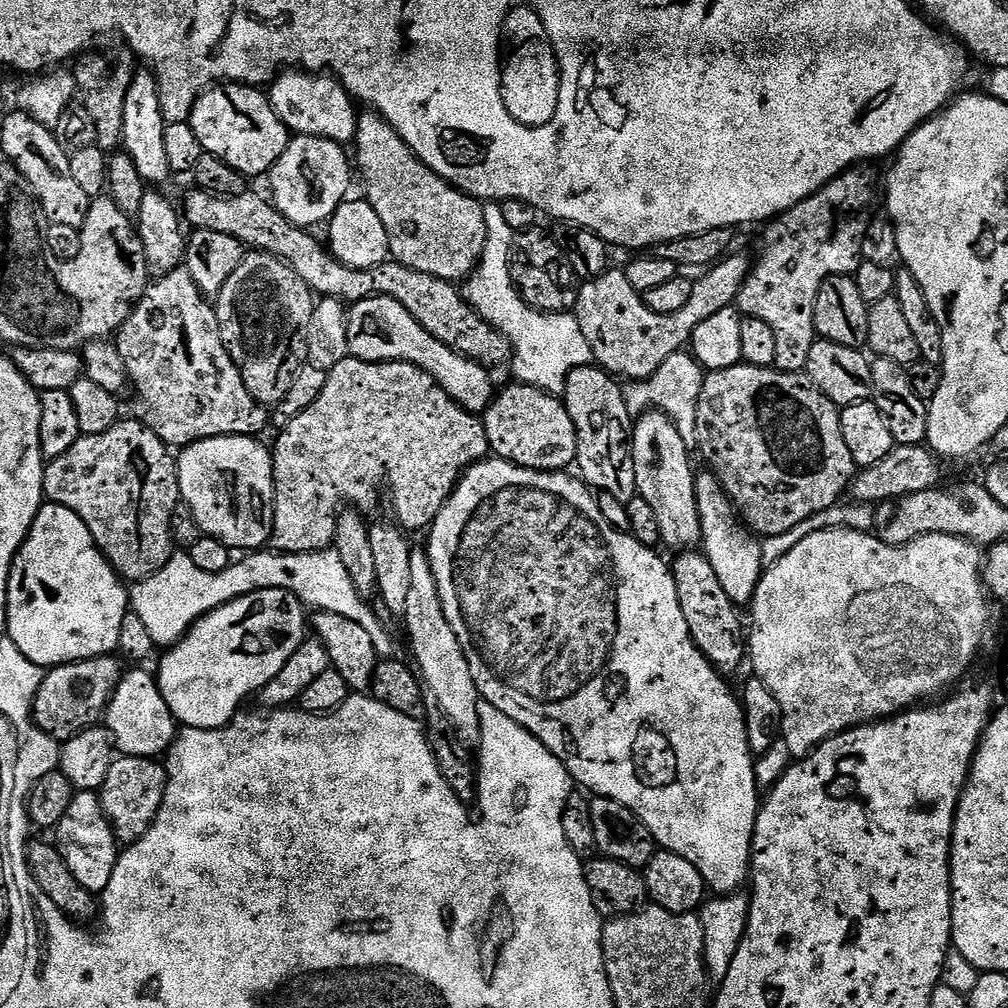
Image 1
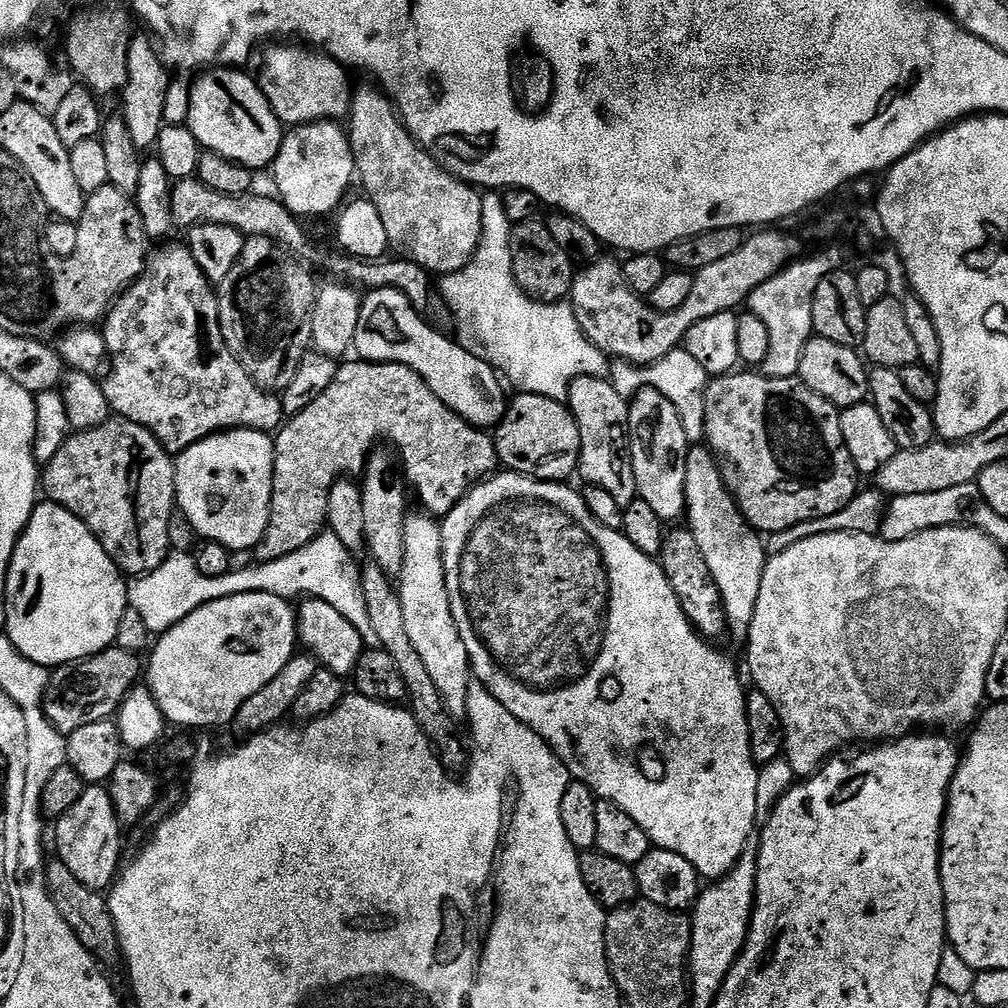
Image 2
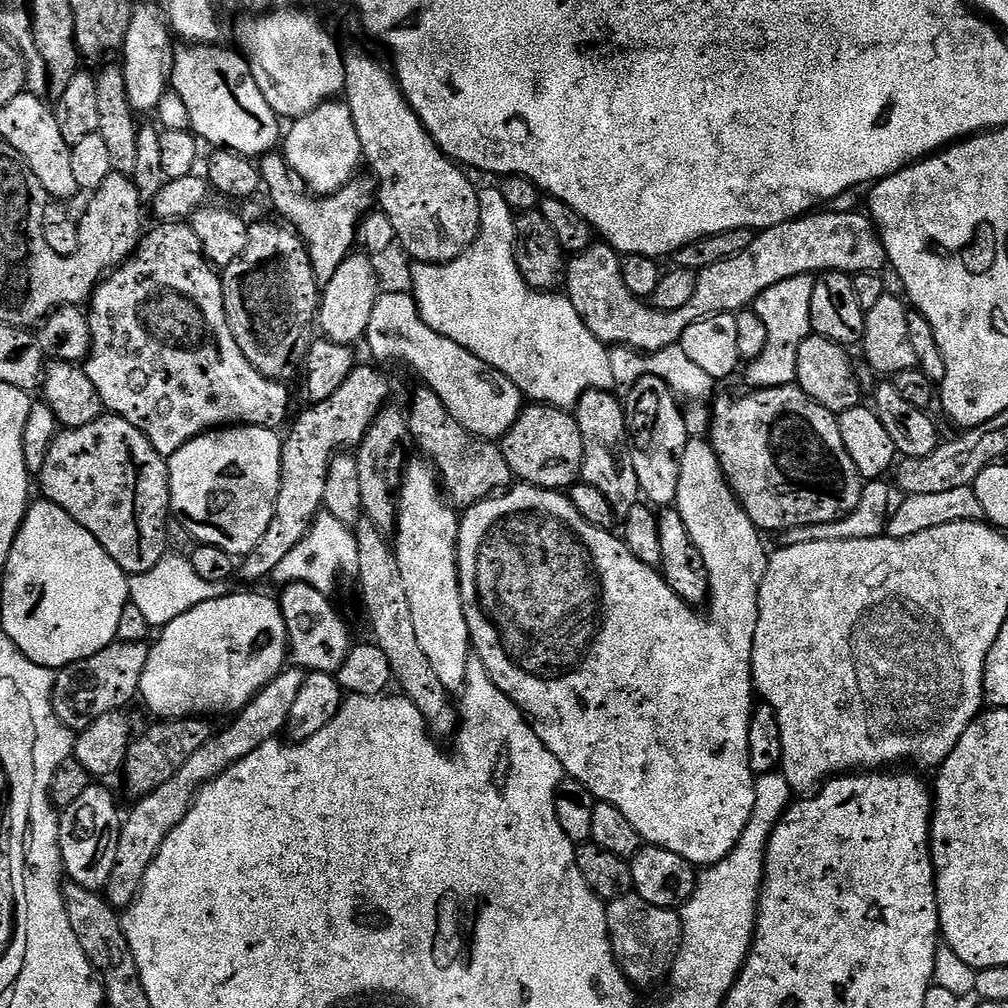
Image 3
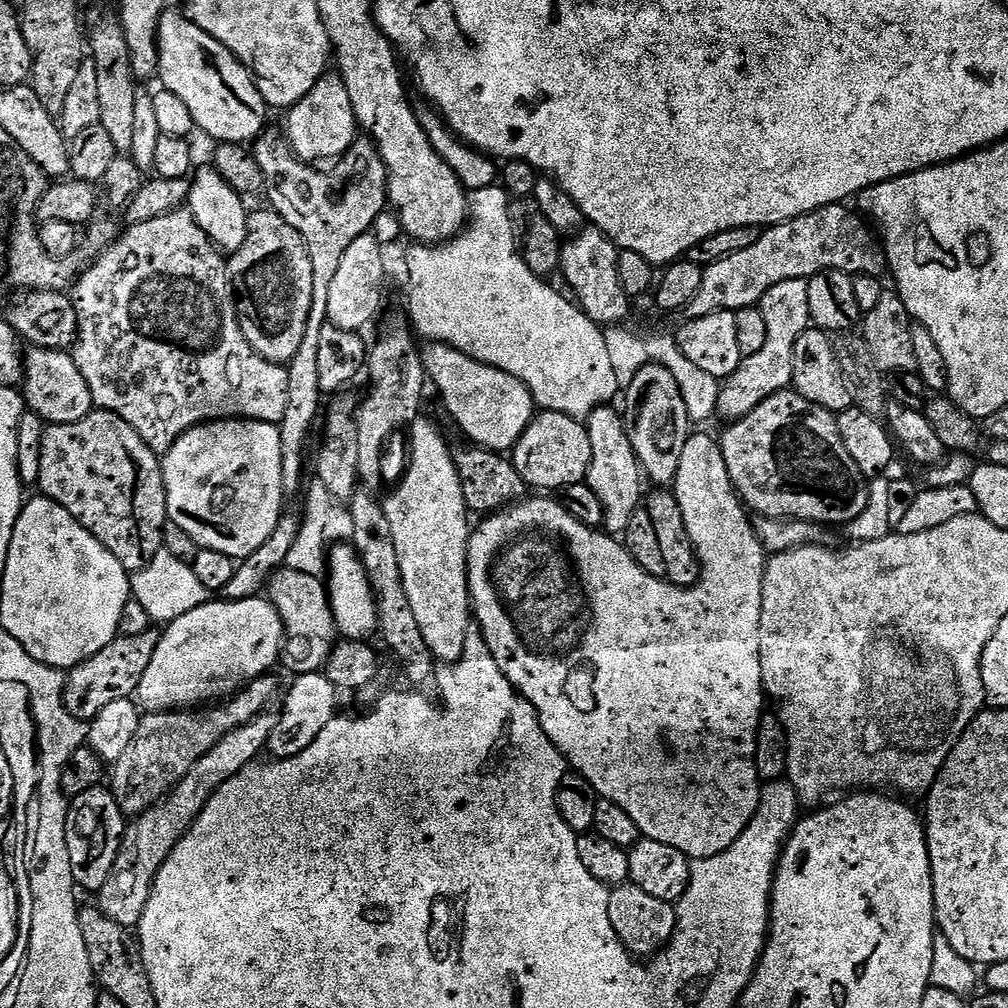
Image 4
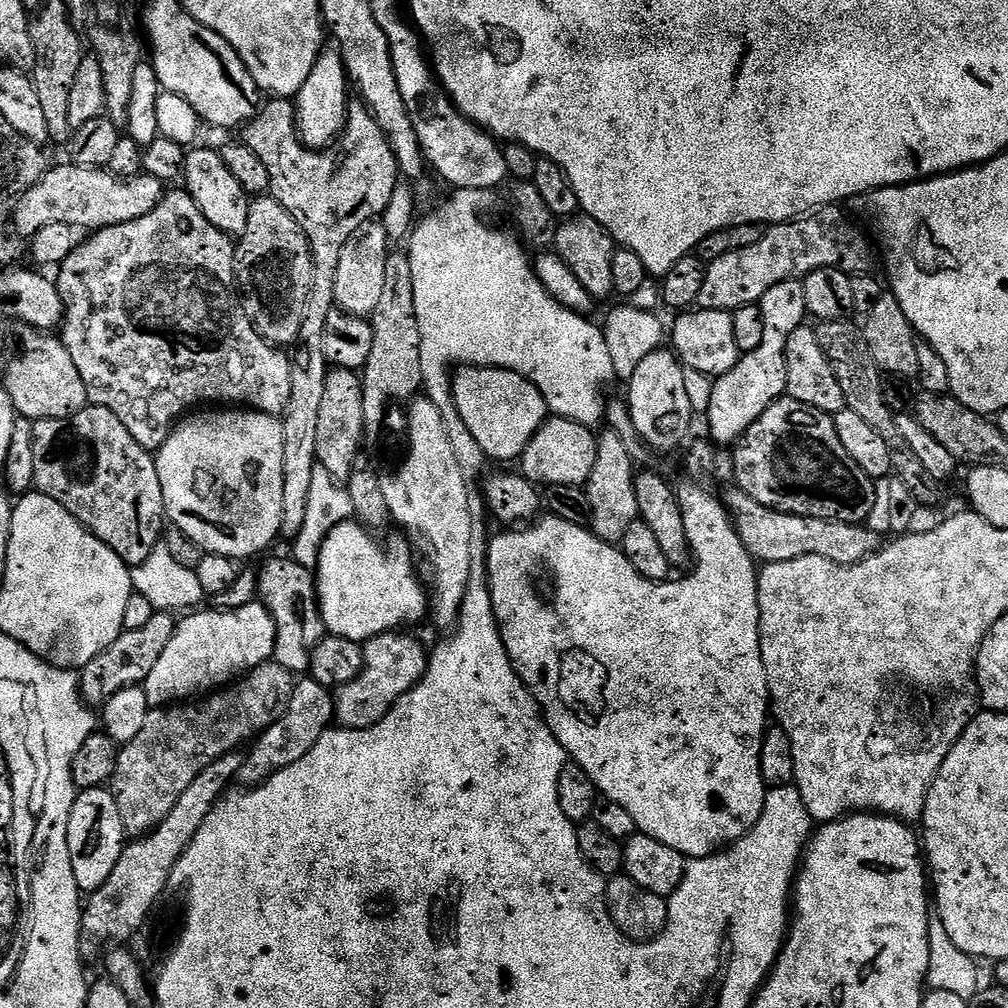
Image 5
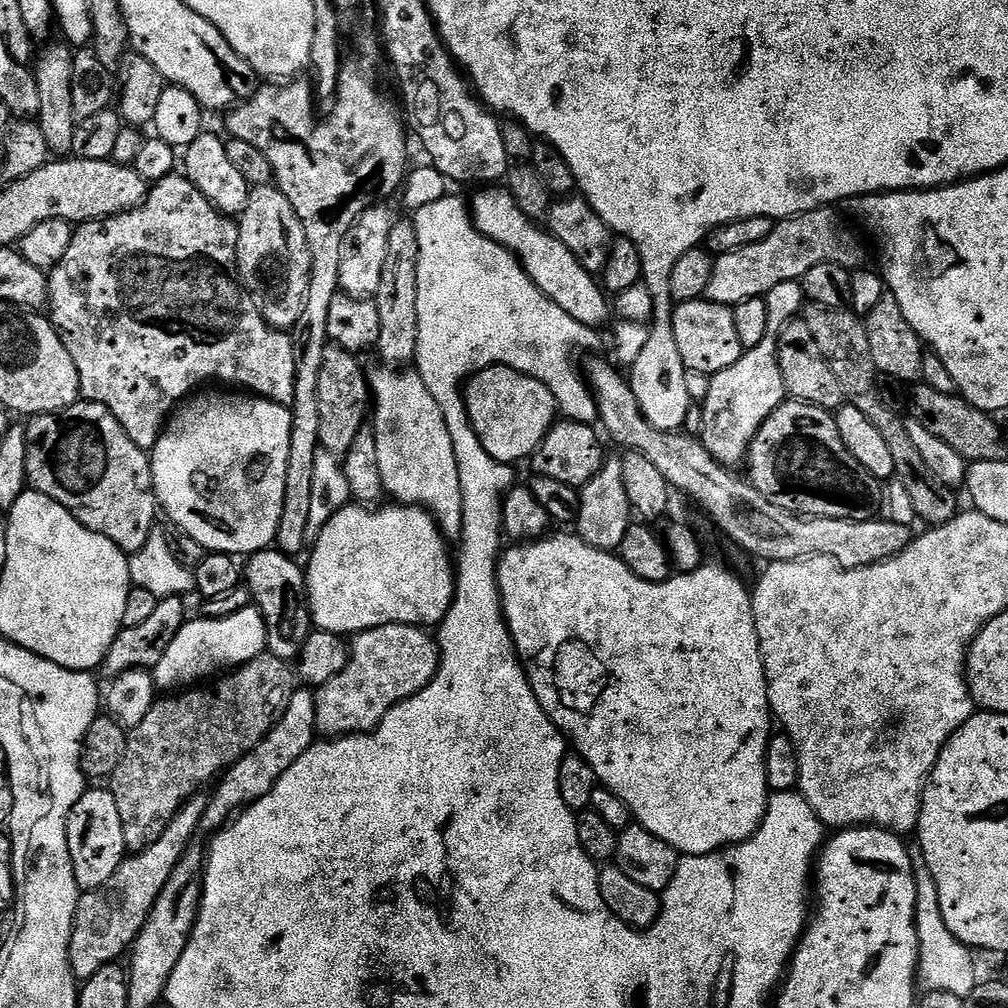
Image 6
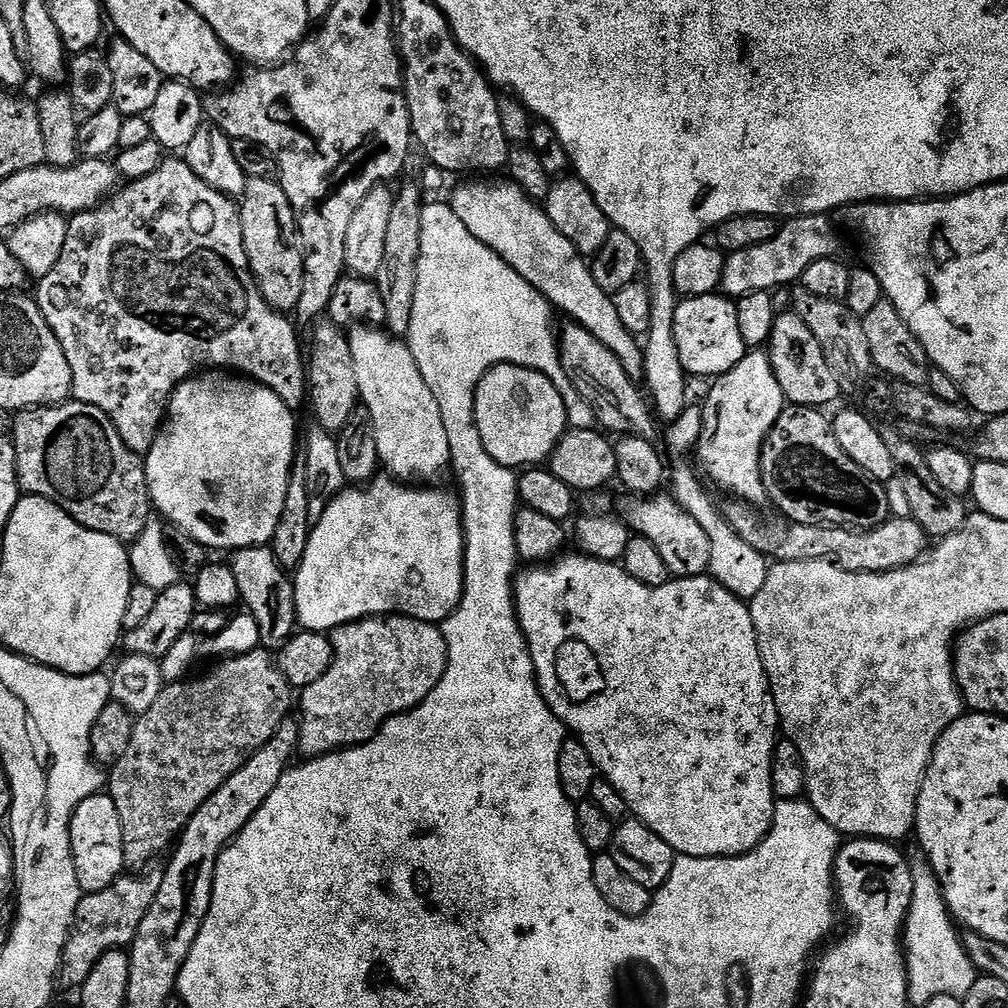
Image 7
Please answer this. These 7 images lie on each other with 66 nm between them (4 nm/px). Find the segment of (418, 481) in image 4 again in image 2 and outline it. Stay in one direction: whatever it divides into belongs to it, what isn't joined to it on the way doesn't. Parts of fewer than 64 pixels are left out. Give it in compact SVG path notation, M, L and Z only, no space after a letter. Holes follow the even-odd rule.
M409 515L404 522L404 568L398 574L398 595L402 602L404 629L414 642L422 666L434 678L434 686L445 701L463 701L470 691L470 665L466 642L454 622L448 601L448 586L444 580L444 545L440 524L431 515Z

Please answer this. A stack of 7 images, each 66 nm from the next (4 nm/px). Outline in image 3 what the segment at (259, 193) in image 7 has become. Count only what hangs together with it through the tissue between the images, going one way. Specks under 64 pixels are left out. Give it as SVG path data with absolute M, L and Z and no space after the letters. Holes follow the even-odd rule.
M253 223L248 230L248 241L246 242L246 250L242 250L242 254L238 258L234 258L234 262L230 262L230 266L223 269L222 279L224 281L224 305L226 306L226 318L230 330L234 334L234 342L238 342L238 350L242 350L242 354L246 354L246 358L257 368L264 376L270 377L272 380L281 382L291 381L291 376L295 374L303 365L305 356L308 355L308 347L314 339L314 329L318 324L318 313L322 303L321 293L318 291L316 283L316 275L312 269L312 263L308 257L308 250L304 246L304 241L296 235L291 227L280 224L255 224Z

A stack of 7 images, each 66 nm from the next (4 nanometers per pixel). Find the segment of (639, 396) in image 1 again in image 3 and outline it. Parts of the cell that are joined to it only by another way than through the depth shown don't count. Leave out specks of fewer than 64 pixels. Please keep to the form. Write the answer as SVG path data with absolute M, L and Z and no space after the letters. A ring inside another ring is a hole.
M671 344L658 352L645 356L633 348L617 345L610 350L610 366L613 367L615 389L627 392L635 382L644 376L656 376L662 378L675 395L686 403L685 420L689 435L694 438L705 435L711 427L711 407L716 388L716 382L710 378L706 370L699 369L697 365L682 350L679 344Z

